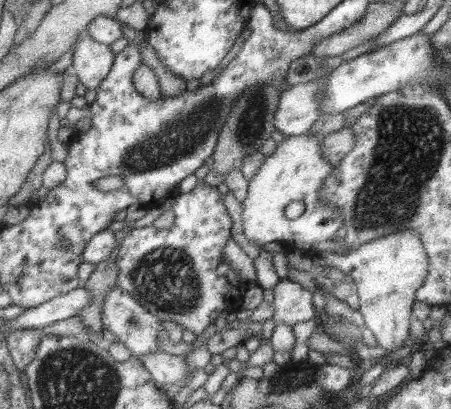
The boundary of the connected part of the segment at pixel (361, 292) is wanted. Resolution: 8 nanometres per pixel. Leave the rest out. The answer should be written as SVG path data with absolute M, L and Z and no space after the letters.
M403 229L371 239L345 253L319 250L311 254L315 264L319 262L319 266L325 266L327 262L328 267L351 276L358 294L363 328L368 328L376 344L388 353L400 348L407 338L411 308L415 302L414 294L427 275L427 255L417 236L413 229Z

